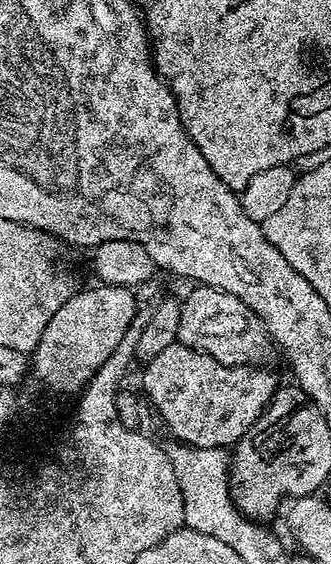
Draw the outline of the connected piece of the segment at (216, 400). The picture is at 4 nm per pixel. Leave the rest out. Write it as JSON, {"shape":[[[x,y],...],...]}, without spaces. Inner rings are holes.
{"shape":[[[174,343],[159,351],[161,357],[157,361],[151,359],[145,366],[145,391],[149,401],[157,408],[159,416],[165,420],[165,425],[170,429],[172,436],[180,442],[192,445],[195,448],[211,448],[220,451],[221,448],[232,447],[253,424],[261,417],[261,412],[267,408],[269,401],[277,392],[278,386],[273,383],[274,372],[269,369],[253,369],[252,364],[234,365],[233,372],[220,372],[215,368],[215,359],[206,353],[197,351],[190,354],[188,347]]]}

